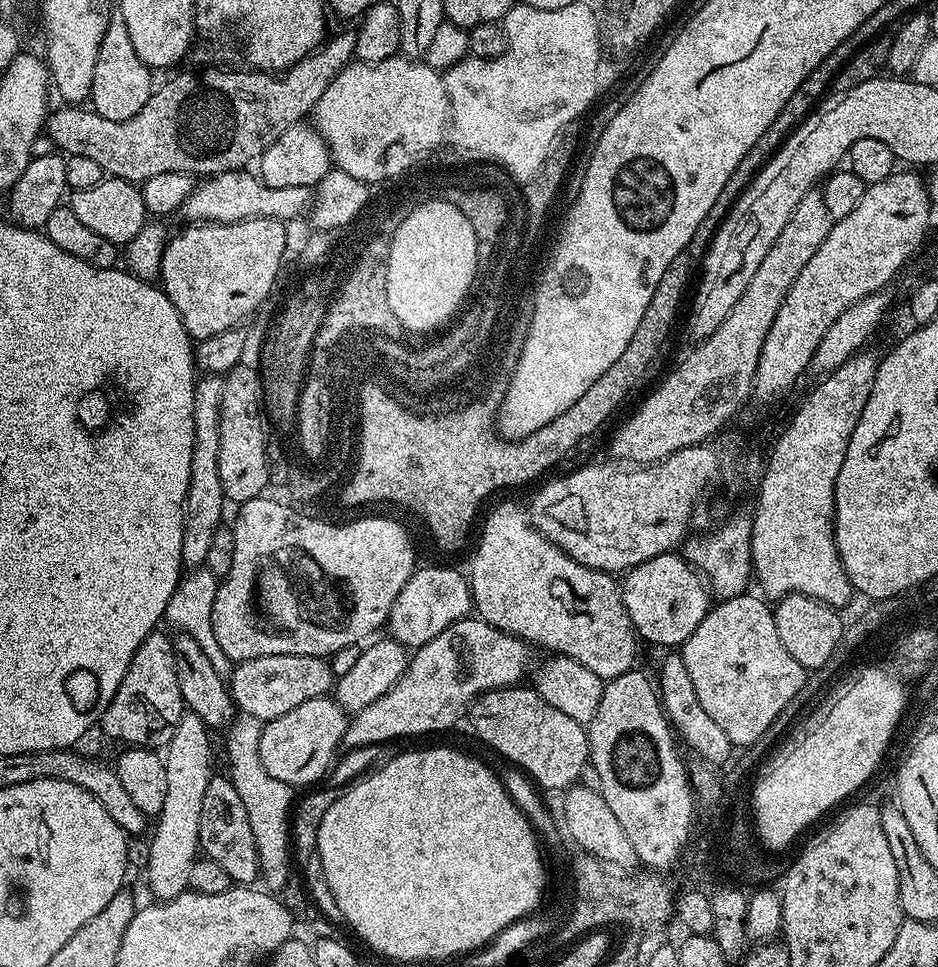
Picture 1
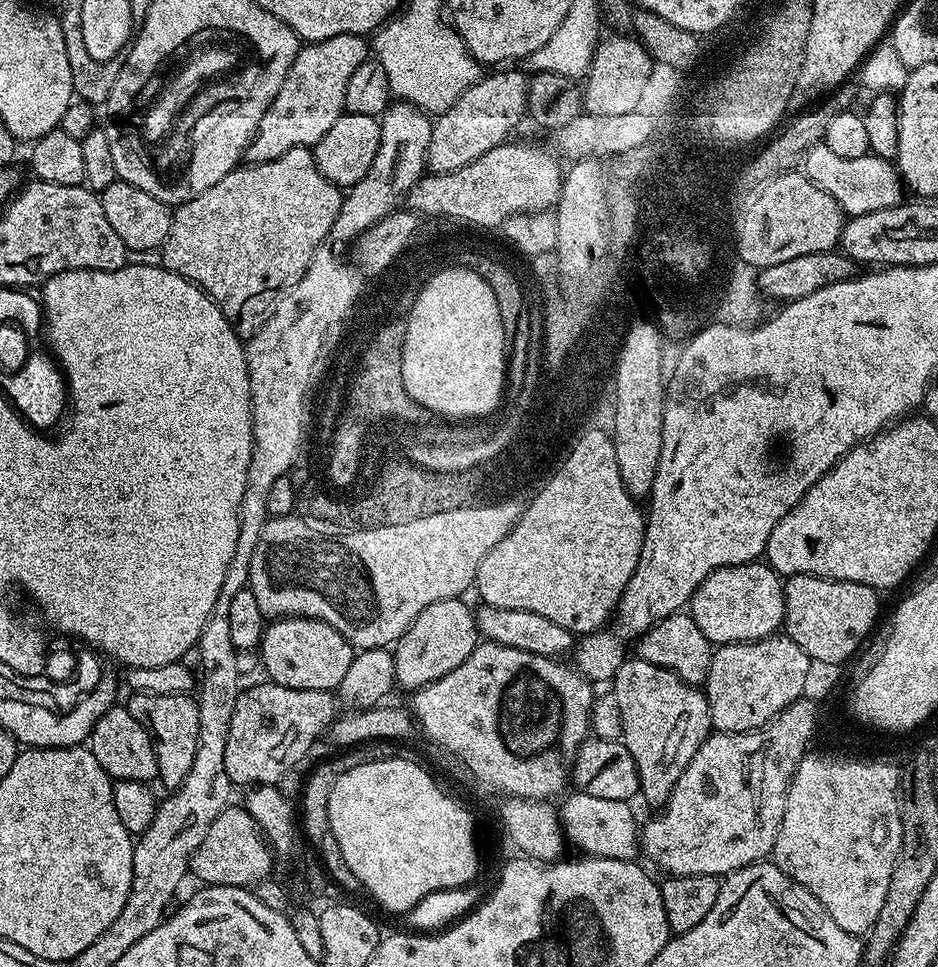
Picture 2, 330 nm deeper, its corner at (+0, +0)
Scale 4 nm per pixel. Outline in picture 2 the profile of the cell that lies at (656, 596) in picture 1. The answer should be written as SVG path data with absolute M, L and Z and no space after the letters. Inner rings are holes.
M767 562L726 566L714 570L698 586L690 601L690 614L713 644L741 644L779 633L784 622L784 586L780 573Z

